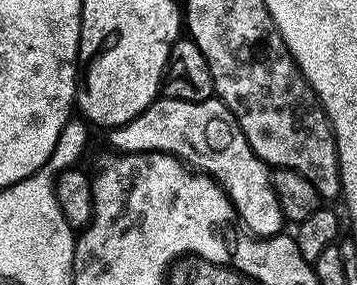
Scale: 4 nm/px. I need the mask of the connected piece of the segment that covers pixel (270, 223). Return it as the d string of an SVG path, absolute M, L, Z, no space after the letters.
M158 99L139 117L108 132L112 150L130 155L144 151L162 151L175 156L192 170L210 177L225 190L237 210L240 226L258 239L270 239L286 230L287 220L279 205L279 197L273 188L273 176L269 164L251 149L243 129L239 129L237 118L220 99L203 101L179 101Z

